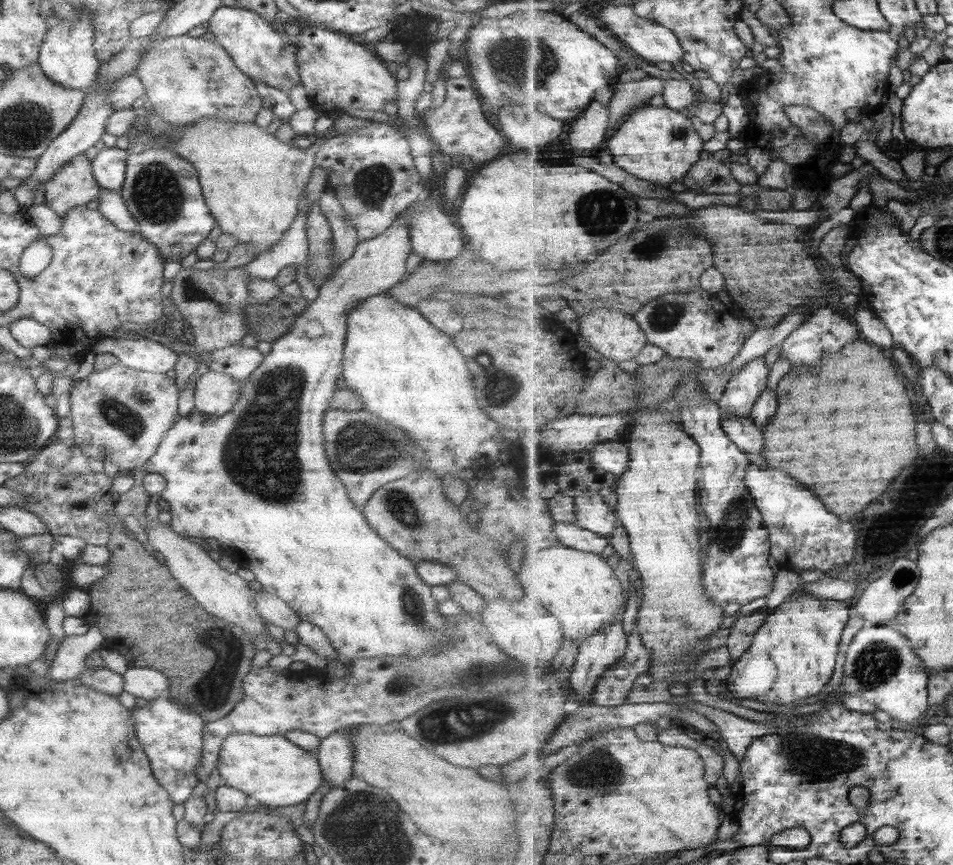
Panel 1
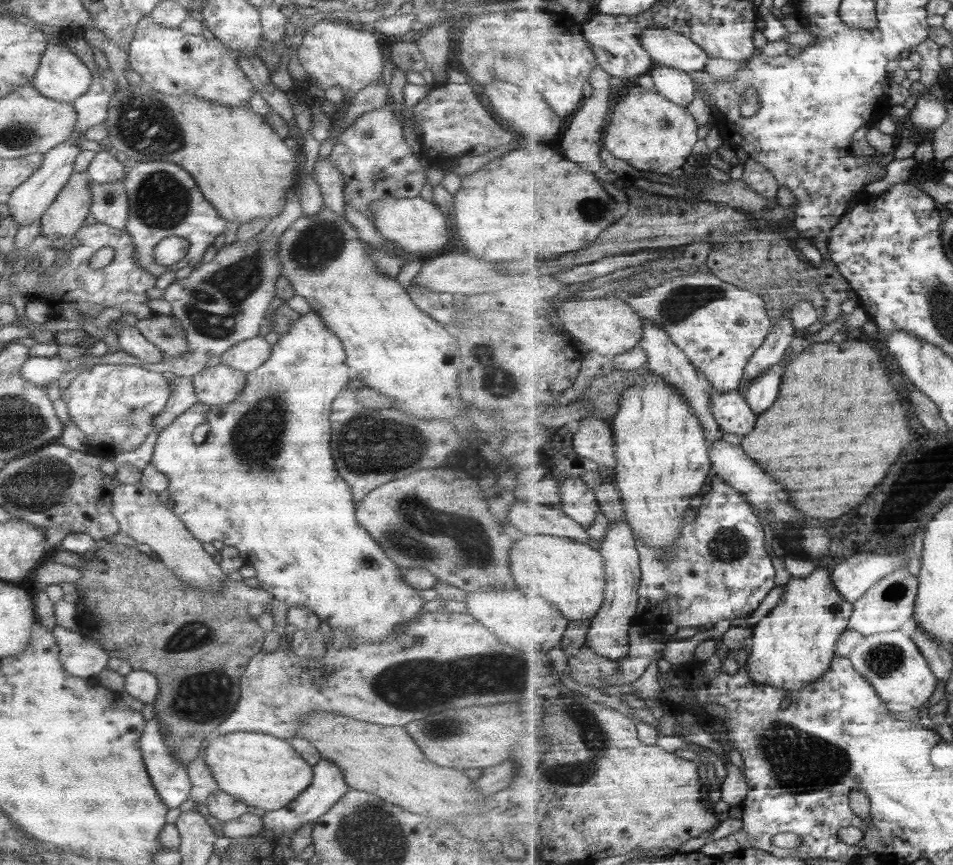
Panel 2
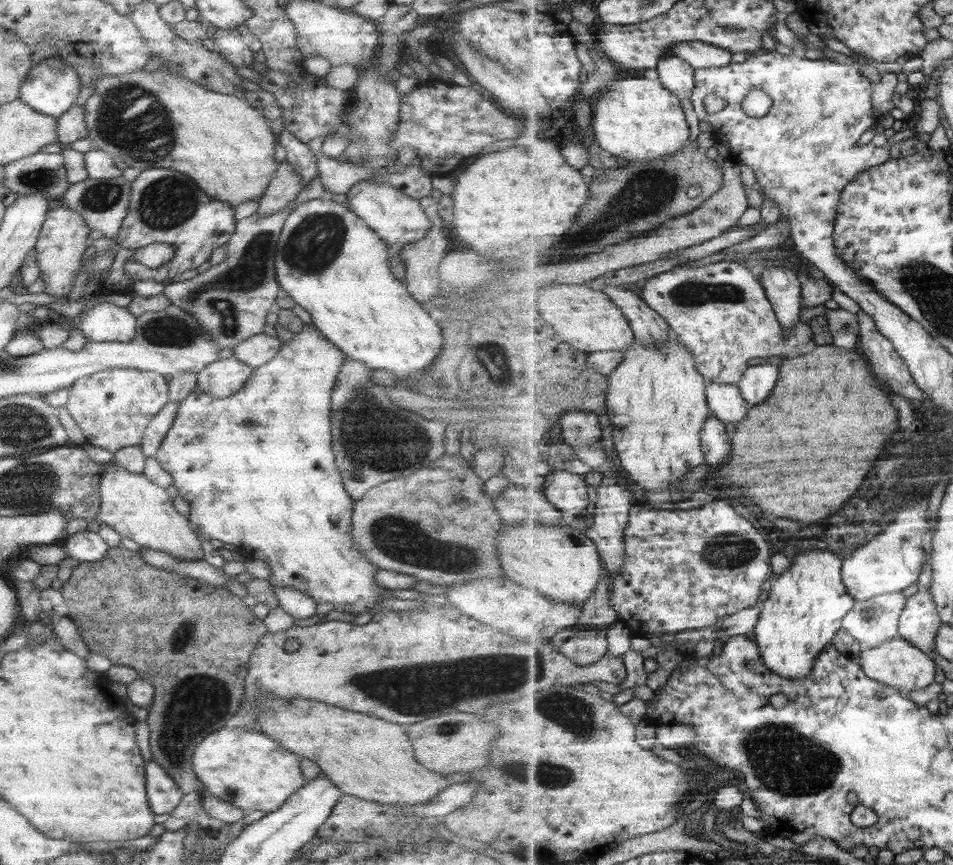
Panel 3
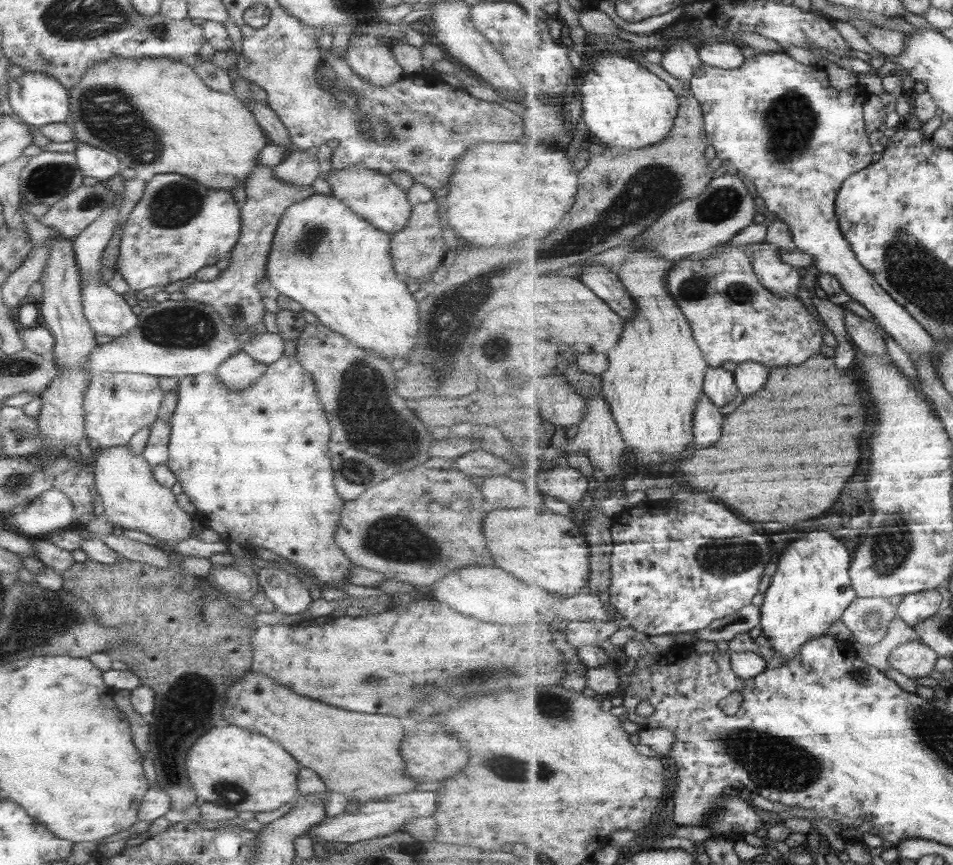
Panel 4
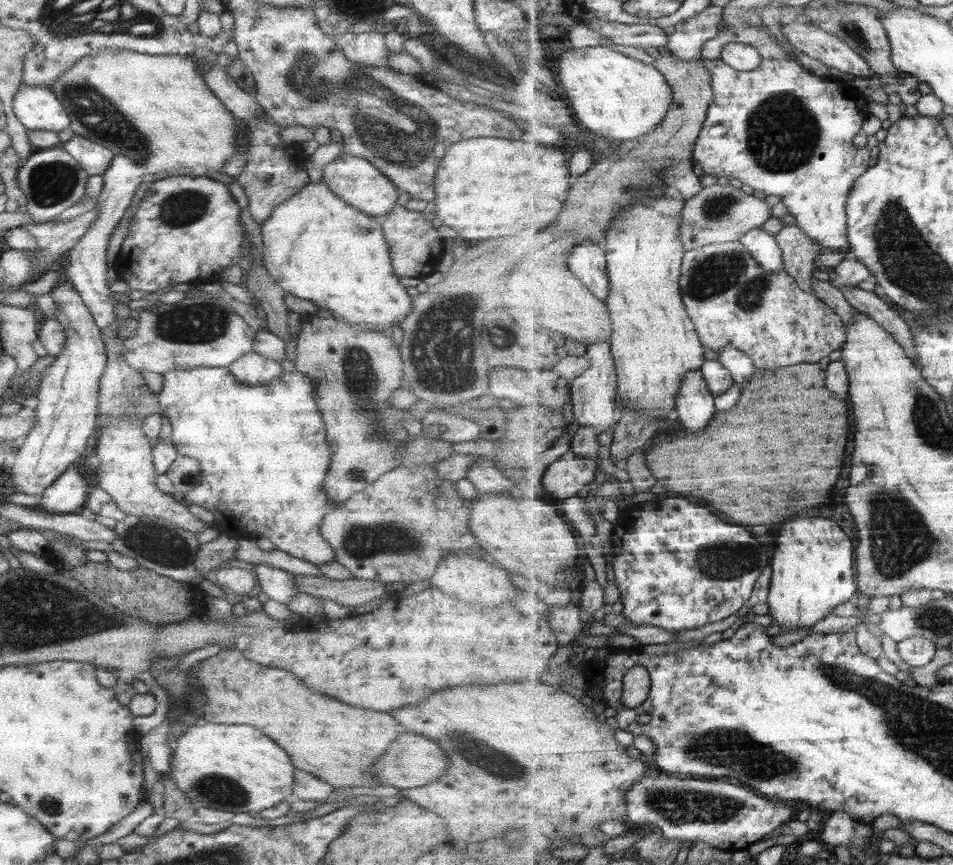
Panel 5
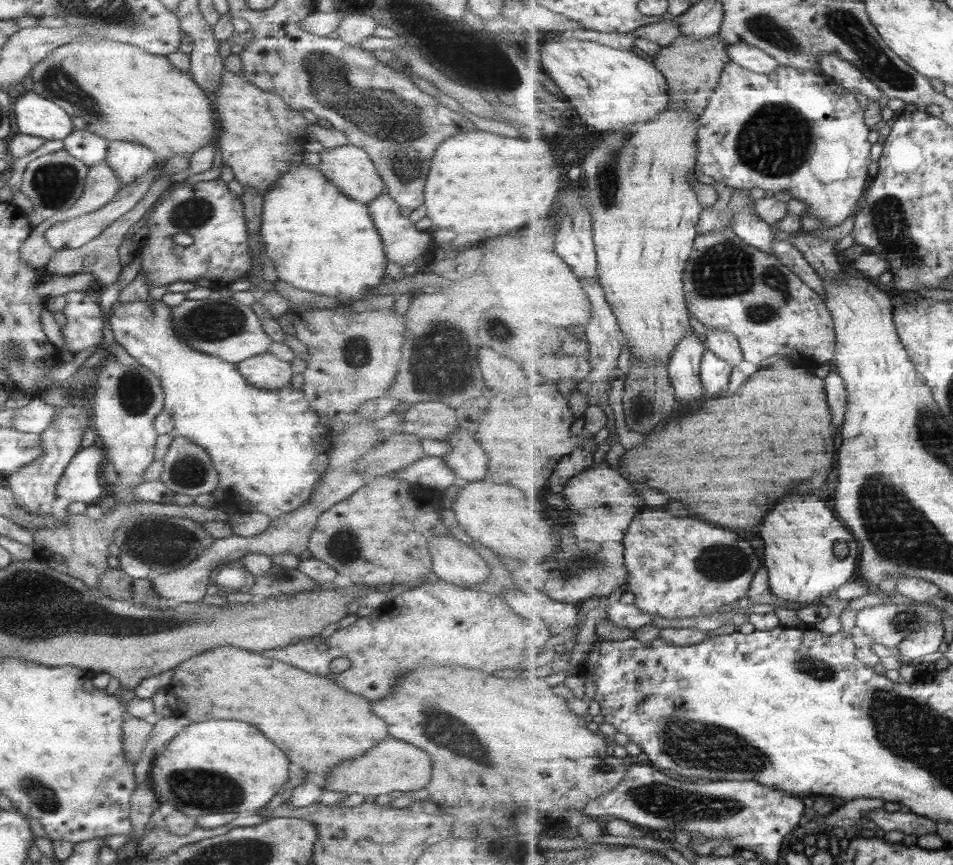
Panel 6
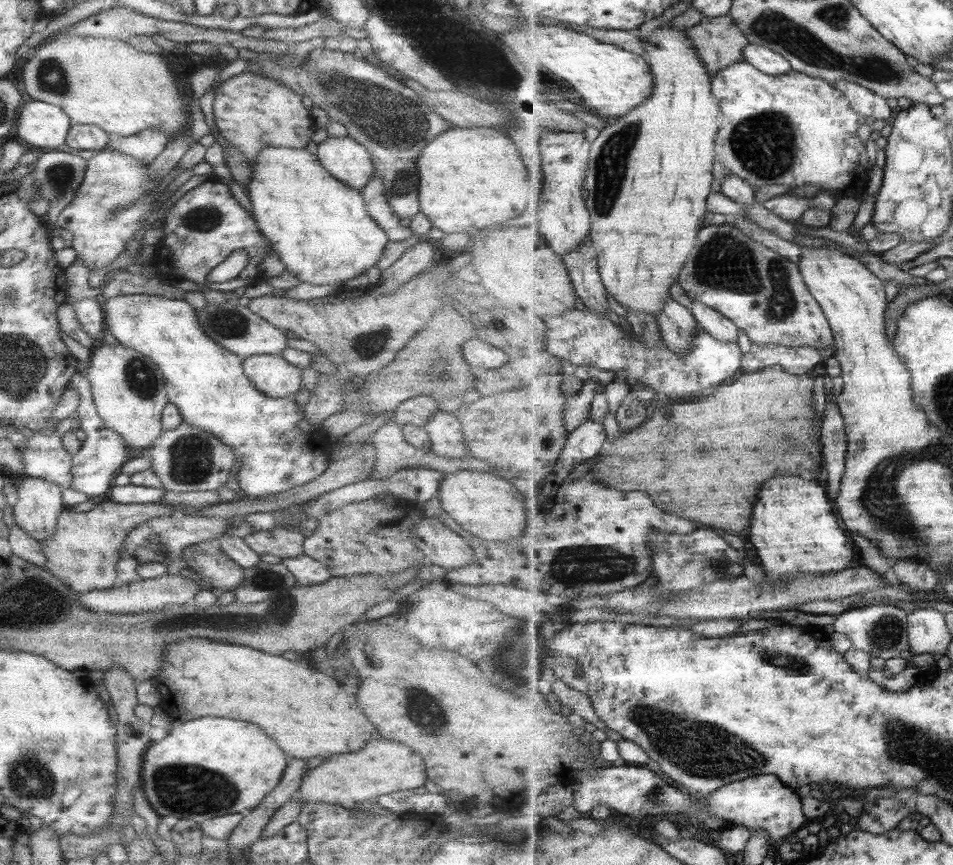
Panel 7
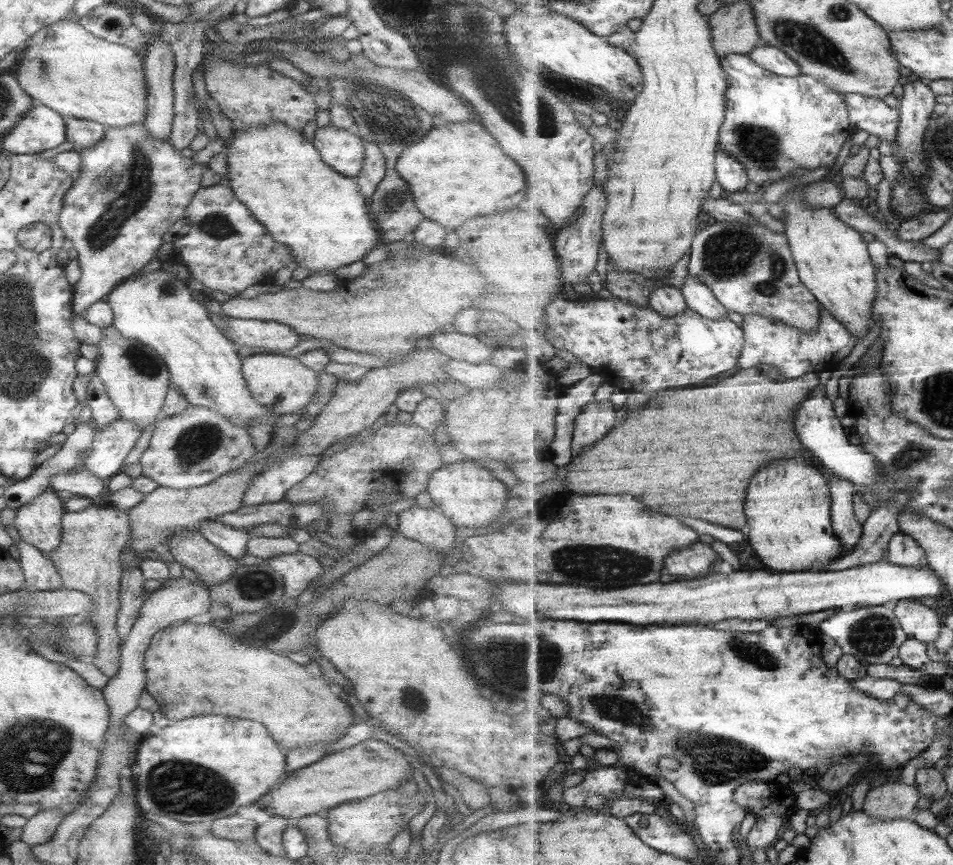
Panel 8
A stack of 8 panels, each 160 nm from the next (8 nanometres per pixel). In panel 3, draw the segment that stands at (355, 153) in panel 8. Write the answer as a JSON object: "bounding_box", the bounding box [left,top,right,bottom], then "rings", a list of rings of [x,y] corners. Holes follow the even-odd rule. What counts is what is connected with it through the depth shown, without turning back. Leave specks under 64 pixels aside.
{"bounding_box":[345,180,430,256],"rings":[[[363,180],[355,183],[345,195],[347,209],[356,214],[387,245],[389,256],[397,253],[401,247],[421,240],[429,232],[430,220],[418,201],[405,196],[400,190]]]}

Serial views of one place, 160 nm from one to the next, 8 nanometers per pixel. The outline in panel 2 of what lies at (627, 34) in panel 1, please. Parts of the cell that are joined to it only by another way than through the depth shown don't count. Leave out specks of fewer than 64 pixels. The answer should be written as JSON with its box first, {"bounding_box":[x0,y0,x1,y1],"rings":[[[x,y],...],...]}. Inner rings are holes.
{"bounding_box":[639,28,709,72],"rings":[[[667,28],[647,30],[639,41],[649,51],[656,66],[693,72],[703,70],[709,60],[709,55],[699,45]]]}

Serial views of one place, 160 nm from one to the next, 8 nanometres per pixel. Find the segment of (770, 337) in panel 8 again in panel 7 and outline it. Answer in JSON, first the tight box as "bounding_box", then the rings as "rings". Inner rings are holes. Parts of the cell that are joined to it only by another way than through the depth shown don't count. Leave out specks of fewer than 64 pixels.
{"bounding_box":[742,343,823,374],"rings":[[[753,343],[750,351],[744,354],[742,370],[754,373],[771,366],[781,365],[791,374],[807,374],[823,366],[823,351],[822,348],[812,346],[791,348],[780,344],[757,346]]]}

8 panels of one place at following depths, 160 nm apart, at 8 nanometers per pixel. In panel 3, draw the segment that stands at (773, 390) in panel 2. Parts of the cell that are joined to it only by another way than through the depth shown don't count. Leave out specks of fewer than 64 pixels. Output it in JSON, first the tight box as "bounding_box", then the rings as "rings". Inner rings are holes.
{"bounding_box":[739,363,780,404],"rings":[[[764,363],[747,367],[739,384],[745,400],[749,404],[763,404],[779,378],[780,367],[774,363]]]}

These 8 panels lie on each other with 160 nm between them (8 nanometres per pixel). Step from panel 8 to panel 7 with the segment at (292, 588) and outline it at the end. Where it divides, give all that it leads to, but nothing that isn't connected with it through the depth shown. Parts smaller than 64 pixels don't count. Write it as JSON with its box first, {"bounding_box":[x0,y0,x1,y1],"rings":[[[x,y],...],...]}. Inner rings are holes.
{"bounding_box":[281,554,330,587],"rings":[[[303,554],[295,558],[282,559],[281,563],[293,576],[295,587],[322,584],[330,578],[327,568]]]}

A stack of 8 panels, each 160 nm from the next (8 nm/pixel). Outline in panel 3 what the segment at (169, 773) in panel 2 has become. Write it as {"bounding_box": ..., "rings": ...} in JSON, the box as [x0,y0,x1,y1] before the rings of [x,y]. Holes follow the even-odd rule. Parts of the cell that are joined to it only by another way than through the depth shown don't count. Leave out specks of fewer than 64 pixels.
{"bounding_box":[144,761,182,814],"rings":[[[155,761],[144,762],[146,799],[153,814],[170,813],[182,797],[173,779]]]}

